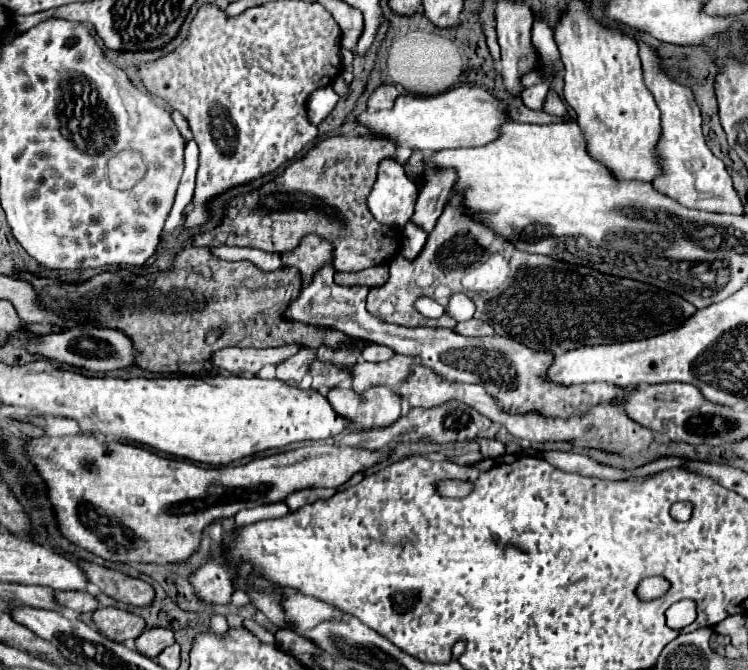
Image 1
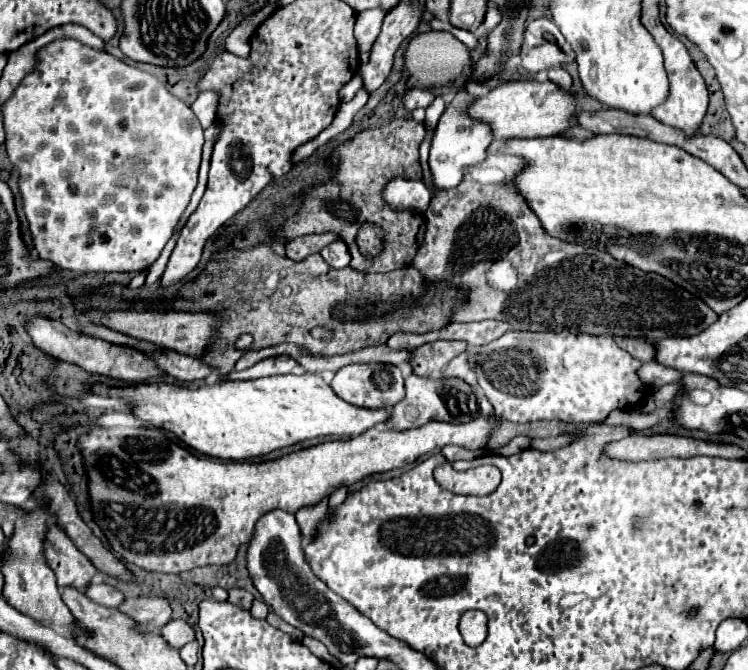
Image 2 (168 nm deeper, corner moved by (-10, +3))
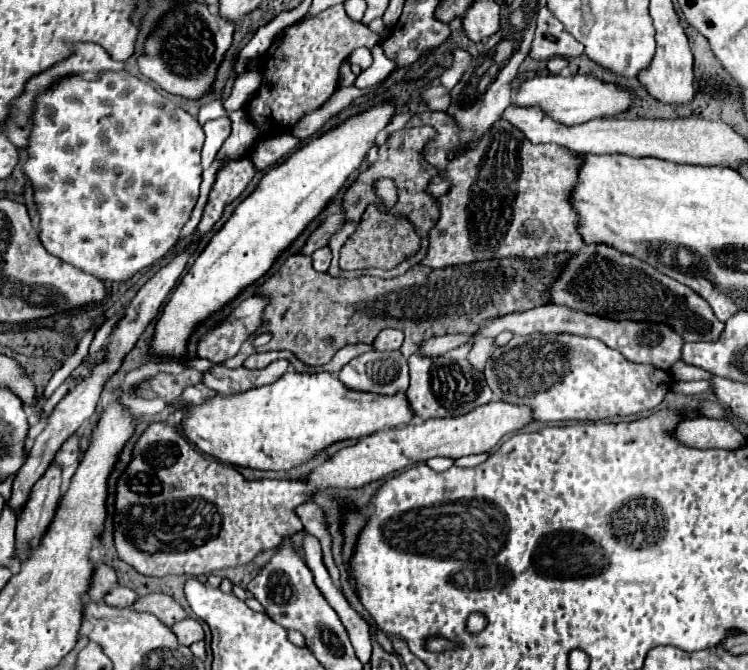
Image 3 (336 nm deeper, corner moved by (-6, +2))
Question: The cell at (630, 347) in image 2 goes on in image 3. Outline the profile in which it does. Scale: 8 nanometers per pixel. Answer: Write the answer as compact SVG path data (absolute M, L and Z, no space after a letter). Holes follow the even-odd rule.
M540 306L532 308L528 312L514 312L504 318L498 318L490 322L486 328L478 330L480 336L498 336L504 330L512 330L514 334L526 336L526 334L580 334L580 336L592 336L602 340L606 346L622 352L628 360L640 362L640 364L652 364L658 368L670 368L674 362L680 360L684 340L668 328L668 324L654 324L654 322L626 322L626 320L610 320L610 318L600 318L596 314L584 314L580 310L572 310L568 306Z

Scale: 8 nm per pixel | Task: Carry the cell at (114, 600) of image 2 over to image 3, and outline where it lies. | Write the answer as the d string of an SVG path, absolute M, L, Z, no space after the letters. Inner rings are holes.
M116 586L114 590L110 590L104 600L108 606L118 606L118 608L130 608L132 602L136 602L138 594L126 586Z

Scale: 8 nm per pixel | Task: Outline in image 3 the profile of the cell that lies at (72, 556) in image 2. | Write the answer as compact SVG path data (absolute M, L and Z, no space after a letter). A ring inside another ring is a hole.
M100 562L100 564L96 564L96 574L94 574L94 580L92 580L92 588L90 588L90 592L88 592L88 598L90 598L90 600L104 598L104 594L106 594L108 590L112 590L114 586L118 586L116 570L110 568L108 564Z

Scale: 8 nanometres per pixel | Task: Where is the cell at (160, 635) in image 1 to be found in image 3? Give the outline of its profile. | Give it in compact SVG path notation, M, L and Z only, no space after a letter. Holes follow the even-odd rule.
M186 618L186 620L180 620L172 626L172 632L176 632L178 636L178 642L184 644L184 646L190 646L198 640L204 640L204 630L202 630L202 624L194 618Z

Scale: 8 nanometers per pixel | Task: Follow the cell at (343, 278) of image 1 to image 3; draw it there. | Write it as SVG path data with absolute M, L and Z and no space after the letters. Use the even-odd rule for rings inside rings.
M296 254L258 288L260 296L270 298L260 332L270 332L272 342L268 342L266 348L256 350L250 338L240 352L224 364L228 368L240 368L254 352L288 350L306 366L322 366L348 344L372 344L382 328L404 332L404 354L408 356L420 350L422 342L428 338L474 334L500 316L524 312L540 304L544 306L546 300L550 300L550 288L562 274L566 260L568 254L550 254L534 260L502 258L492 262L480 260L468 266L450 266L448 270L414 266L404 276L392 279L369 275L345 279L317 272L310 256Z

